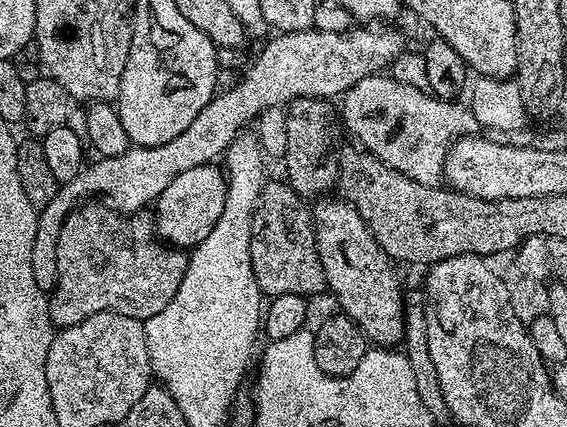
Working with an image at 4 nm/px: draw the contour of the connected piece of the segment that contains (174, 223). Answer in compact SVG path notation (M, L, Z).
M214 163L196 165L196 169L187 169L180 173L164 193L156 200L152 218L159 240L179 249L197 247L208 233L212 233L212 225L220 221L220 213L224 213L226 200L226 177L221 166Z

